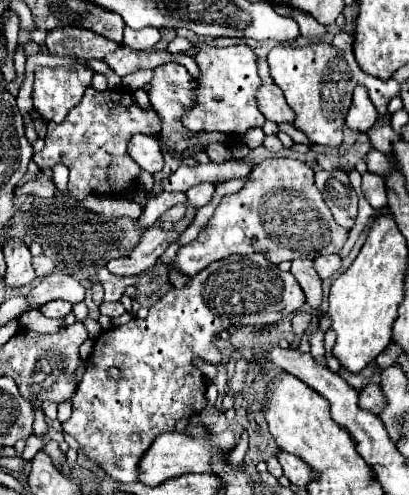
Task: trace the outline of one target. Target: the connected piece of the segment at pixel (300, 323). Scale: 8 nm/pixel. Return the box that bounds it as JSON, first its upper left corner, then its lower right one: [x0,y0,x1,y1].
[291,311,311,347]

